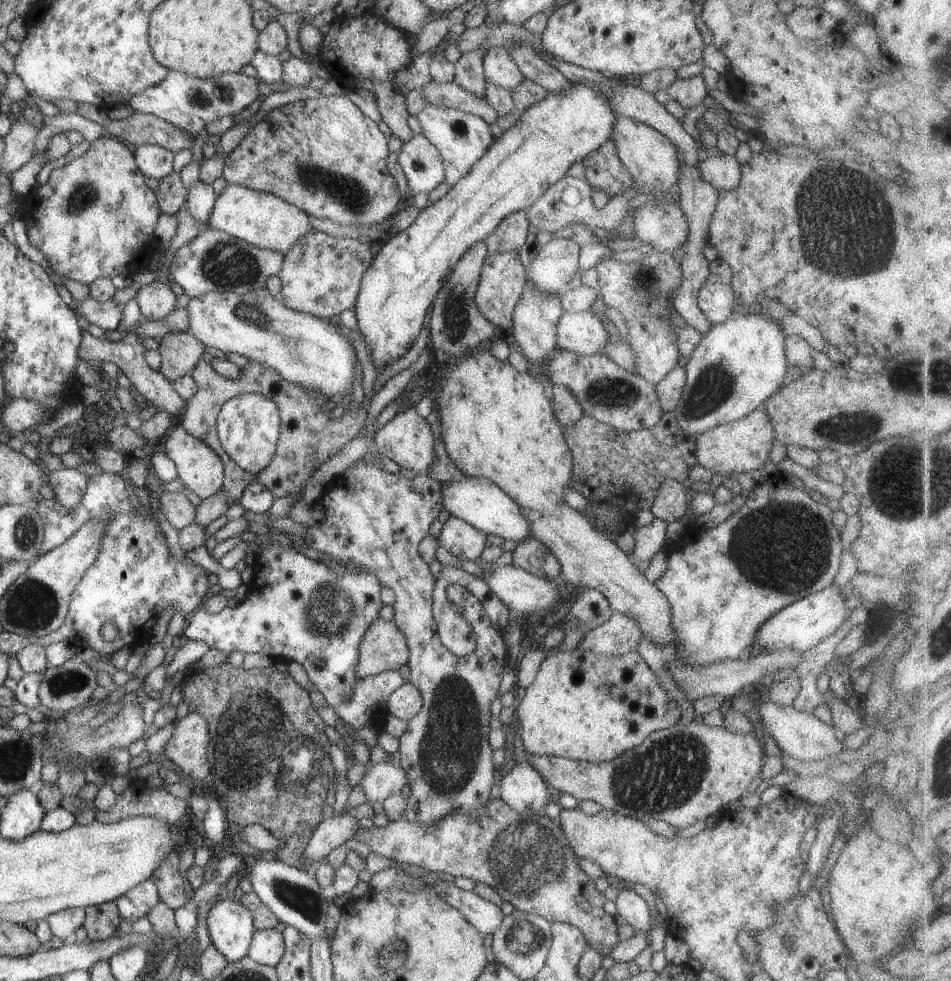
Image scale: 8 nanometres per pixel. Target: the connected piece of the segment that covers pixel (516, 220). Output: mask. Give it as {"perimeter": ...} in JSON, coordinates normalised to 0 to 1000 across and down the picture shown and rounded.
{"perimeter":[[[542,215],[528,222],[509,243],[513,259],[546,254],[554,241],[556,229],[551,215]]]}

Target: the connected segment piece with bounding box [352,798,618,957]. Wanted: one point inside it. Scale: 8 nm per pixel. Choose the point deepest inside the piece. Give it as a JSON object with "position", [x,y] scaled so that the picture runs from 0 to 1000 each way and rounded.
{"position":[553,876]}

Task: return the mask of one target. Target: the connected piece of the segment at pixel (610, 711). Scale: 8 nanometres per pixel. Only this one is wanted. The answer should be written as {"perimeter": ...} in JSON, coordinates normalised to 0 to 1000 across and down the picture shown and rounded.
{"perimeter":[[[607,661],[581,665],[569,674],[552,708],[543,715],[544,757],[549,768],[564,772],[631,778],[641,776],[659,764],[674,758],[679,750],[706,740],[714,732],[714,721],[695,702],[689,688],[670,664],[646,670]]]}

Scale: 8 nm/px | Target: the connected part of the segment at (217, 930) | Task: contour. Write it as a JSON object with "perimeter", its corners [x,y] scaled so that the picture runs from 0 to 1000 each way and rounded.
{"perimeter":[[[243,914],[228,915],[217,932],[221,961],[239,981],[260,972],[267,951],[264,929]]]}

